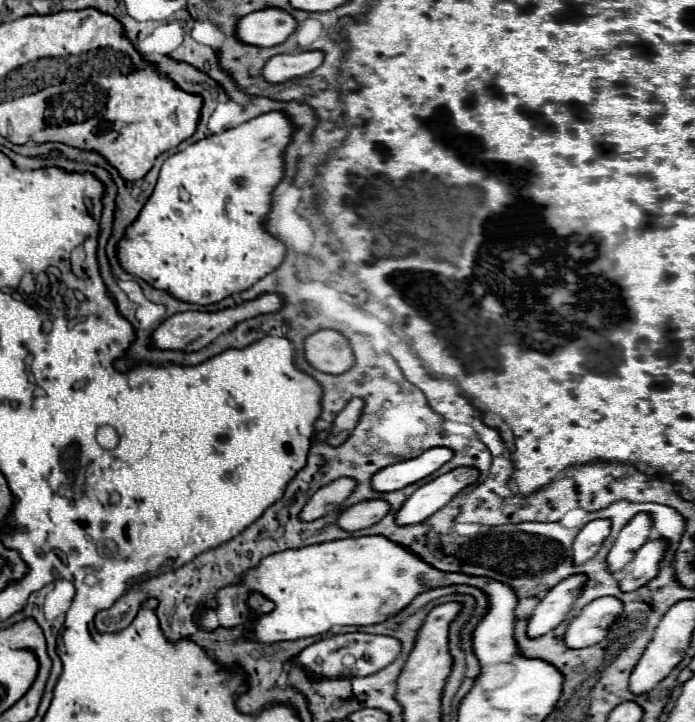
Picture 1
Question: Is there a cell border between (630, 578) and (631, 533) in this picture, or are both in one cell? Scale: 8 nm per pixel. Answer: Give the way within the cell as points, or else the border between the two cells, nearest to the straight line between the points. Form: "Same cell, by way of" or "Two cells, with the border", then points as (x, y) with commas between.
Two cells, with the border (618, 574), (635, 557), (636, 550), (639, 550), (640, 546), (643, 546), (653, 536)

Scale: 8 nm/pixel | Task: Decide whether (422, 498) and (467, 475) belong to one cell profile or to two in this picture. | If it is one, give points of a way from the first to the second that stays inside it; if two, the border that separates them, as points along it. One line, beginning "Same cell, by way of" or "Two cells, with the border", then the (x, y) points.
Same cell, by way of (436, 492), (458, 485)

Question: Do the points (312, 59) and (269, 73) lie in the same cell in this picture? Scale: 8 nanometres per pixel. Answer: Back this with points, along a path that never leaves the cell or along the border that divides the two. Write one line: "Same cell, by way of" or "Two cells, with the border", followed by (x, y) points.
Same cell, by way of (292, 70)

